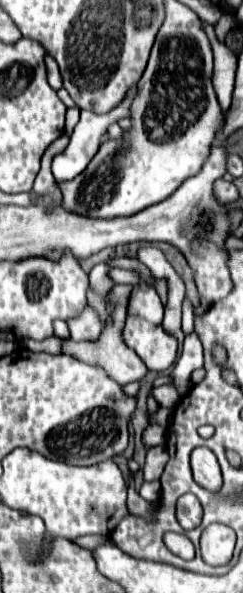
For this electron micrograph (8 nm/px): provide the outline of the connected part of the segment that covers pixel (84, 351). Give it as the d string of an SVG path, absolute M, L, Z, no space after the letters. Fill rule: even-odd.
M116 285L114 287L112 301L116 303L116 311L114 311L112 321L106 321L108 325L102 331L102 337L100 337L98 343L88 343L88 341L66 341L64 343L64 353L66 355L76 355L80 361L86 361L86 363L98 363L120 385L126 385L126 383L132 383L132 381L140 381L148 373L144 361L130 347L126 347L122 343L122 337L120 337L120 329L122 329L122 323L124 323L124 317L126 317L126 305L128 305L130 291L132 291L132 285Z

